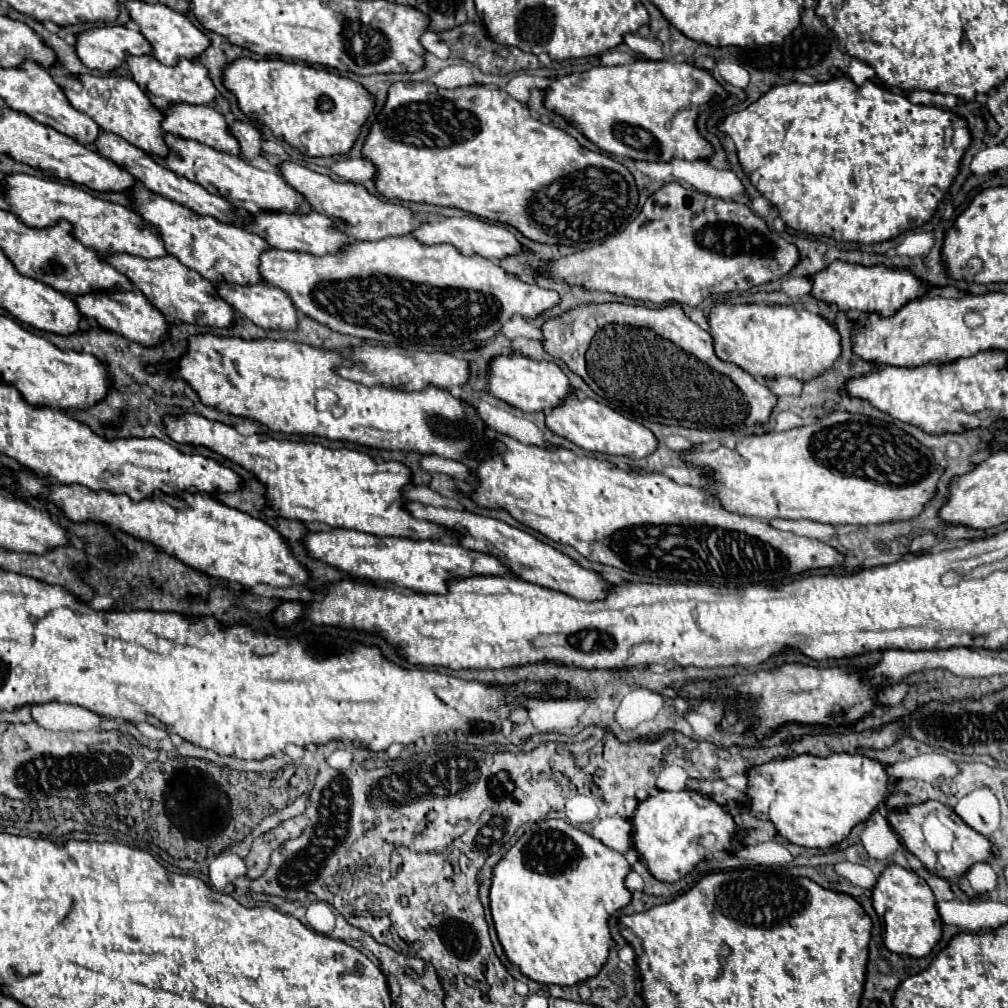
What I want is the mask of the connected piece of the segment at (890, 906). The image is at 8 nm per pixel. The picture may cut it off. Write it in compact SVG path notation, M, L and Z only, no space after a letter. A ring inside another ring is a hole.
M890 864L878 878L872 902L878 916L884 918L884 944L890 952L908 954L912 958L926 958L942 940L942 918L936 908L936 898L930 886L912 870Z

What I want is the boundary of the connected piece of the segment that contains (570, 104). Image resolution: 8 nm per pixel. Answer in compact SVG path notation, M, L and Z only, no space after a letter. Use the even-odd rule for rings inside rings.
M636 60L624 66L596 66L582 74L570 74L556 78L546 92L544 104L548 110L564 116L568 122L578 126L582 134L596 144L600 150L632 160L670 162L670 160L706 160L714 154L714 146L700 136L696 120L700 106L710 102L716 94L722 94L722 84L708 72L694 64L678 64L668 60Z

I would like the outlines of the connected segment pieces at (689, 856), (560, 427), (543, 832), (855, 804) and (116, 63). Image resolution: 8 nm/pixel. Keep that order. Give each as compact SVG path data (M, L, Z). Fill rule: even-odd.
M656 792L638 804L634 824L634 846L654 878L676 882L716 850L732 850L738 844L738 826L730 812L698 792Z
M570 394L560 406L548 410L546 424L554 434L568 438L570 442L578 444L580 448L590 450L590 452L602 452L608 456L626 456L626 458L638 460L638 458L650 456L658 448L658 440L652 434L652 430L648 430L640 422L628 420L622 414L618 414L616 410L612 410L606 404L600 404L592 398L580 400L576 394Z
M544 820L526 830L496 864L490 888L494 926L510 962L540 984L574 986L596 976L606 964L610 948L614 948L608 920L632 900L630 890L624 886L624 878L630 870L632 866L624 854L610 850L588 832L582 832L564 820Z
M802 754L796 758L772 760L752 768L748 772L746 794L752 800L752 810L768 814L778 834L788 838L792 844L808 848L832 848L844 842L856 824L866 822L870 814L876 812L878 804L890 796L890 782L886 766L862 754L832 754L828 758Z
M106 26L82 32L78 36L76 54L90 70L114 72L128 56L152 54L152 46L138 30L126 26Z

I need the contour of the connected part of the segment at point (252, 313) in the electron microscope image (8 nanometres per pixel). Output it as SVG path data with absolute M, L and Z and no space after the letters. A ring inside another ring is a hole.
M216 284L218 294L242 316L260 328L270 330L296 330L298 310L290 296L270 284L238 286L238 284Z

